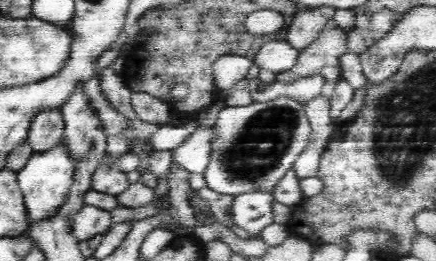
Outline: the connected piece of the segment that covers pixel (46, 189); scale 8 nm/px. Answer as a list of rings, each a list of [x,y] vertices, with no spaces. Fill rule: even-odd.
[[[58,144],[54,149],[33,153],[25,168],[18,172],[18,185],[25,197],[31,223],[41,222],[62,209],[73,179],[73,163],[63,145]]]

